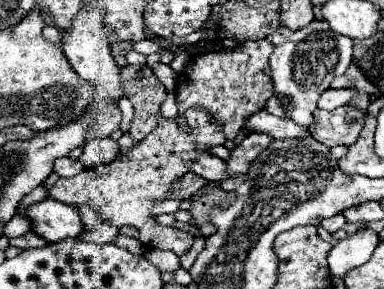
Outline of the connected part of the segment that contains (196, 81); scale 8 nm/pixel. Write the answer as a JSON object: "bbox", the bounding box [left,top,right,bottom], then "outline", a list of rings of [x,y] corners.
{"bbox":[175,40,272,140],"outline":[[[258,40],[246,42],[232,50],[206,52],[194,56],[192,64],[178,76],[175,96],[178,112],[184,114],[192,106],[202,106],[216,119],[216,124],[222,128],[226,138],[232,140],[244,126],[244,120],[250,116],[250,112],[262,110],[266,100],[272,96],[272,82],[270,76],[266,76],[264,72],[270,54],[272,44],[268,40]]]}

